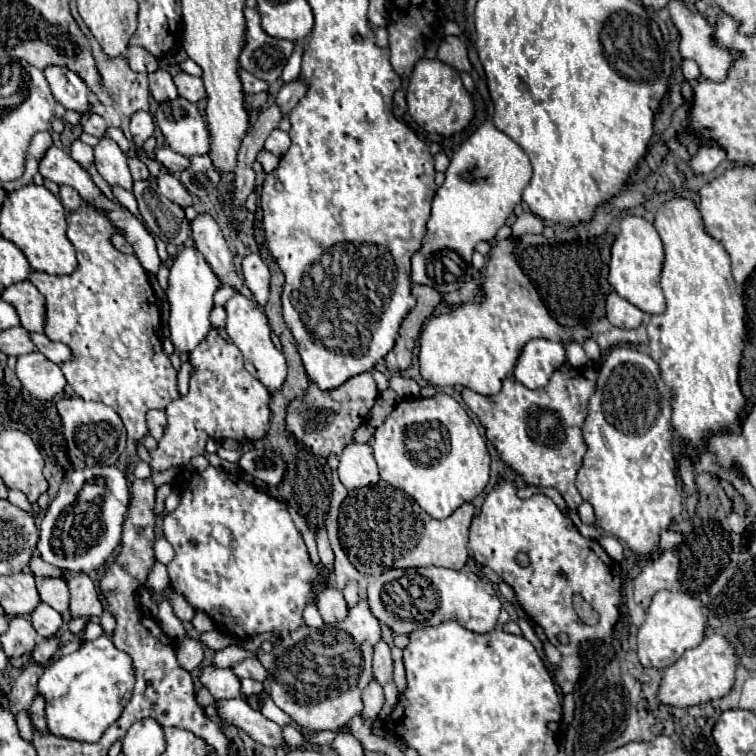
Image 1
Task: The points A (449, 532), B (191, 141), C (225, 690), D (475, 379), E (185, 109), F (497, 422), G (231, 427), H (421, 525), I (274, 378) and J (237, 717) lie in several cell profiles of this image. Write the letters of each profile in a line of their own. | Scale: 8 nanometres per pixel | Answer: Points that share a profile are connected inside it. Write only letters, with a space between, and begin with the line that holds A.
A H
B E
C
D
F
G
I
J

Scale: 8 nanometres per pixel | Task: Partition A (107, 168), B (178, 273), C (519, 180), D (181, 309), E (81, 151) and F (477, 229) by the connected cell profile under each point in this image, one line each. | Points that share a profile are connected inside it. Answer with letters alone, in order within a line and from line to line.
A
B D
C F
E

